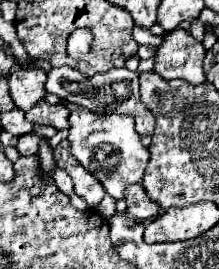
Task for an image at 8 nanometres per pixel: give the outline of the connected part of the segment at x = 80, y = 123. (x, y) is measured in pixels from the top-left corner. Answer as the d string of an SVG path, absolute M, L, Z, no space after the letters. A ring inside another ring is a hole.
M76 108L70 114L70 150L72 156L90 172L94 178L104 186L106 194L114 200L124 198L124 190L130 184L136 184L142 180L150 154L148 148L142 146L140 136L134 130L134 118L124 114L110 114L110 116L98 116L92 114L86 108Z

